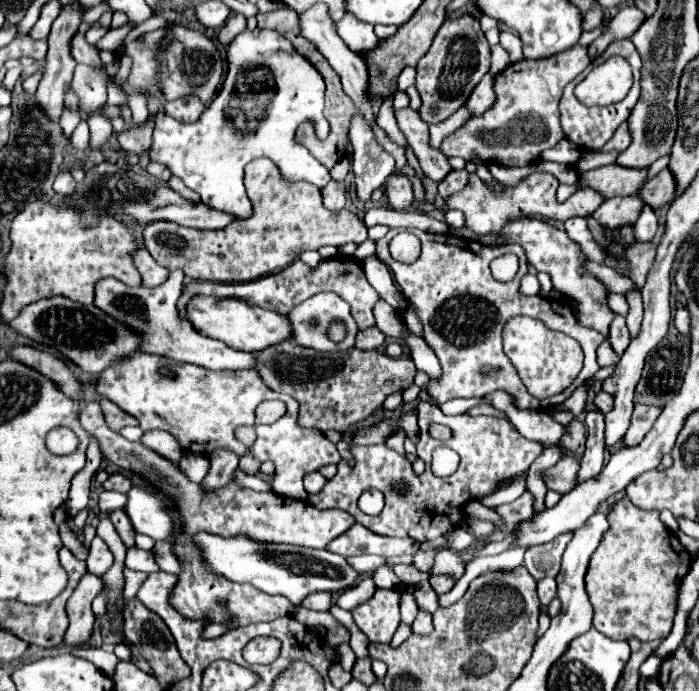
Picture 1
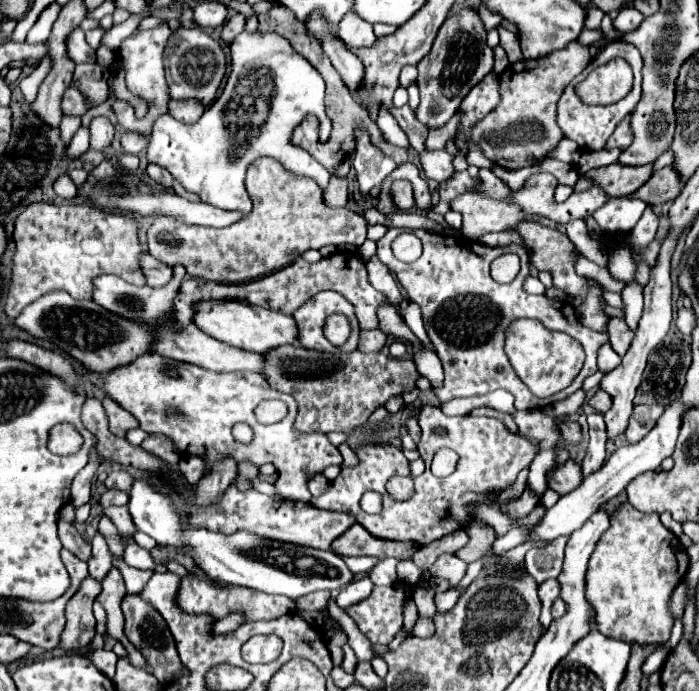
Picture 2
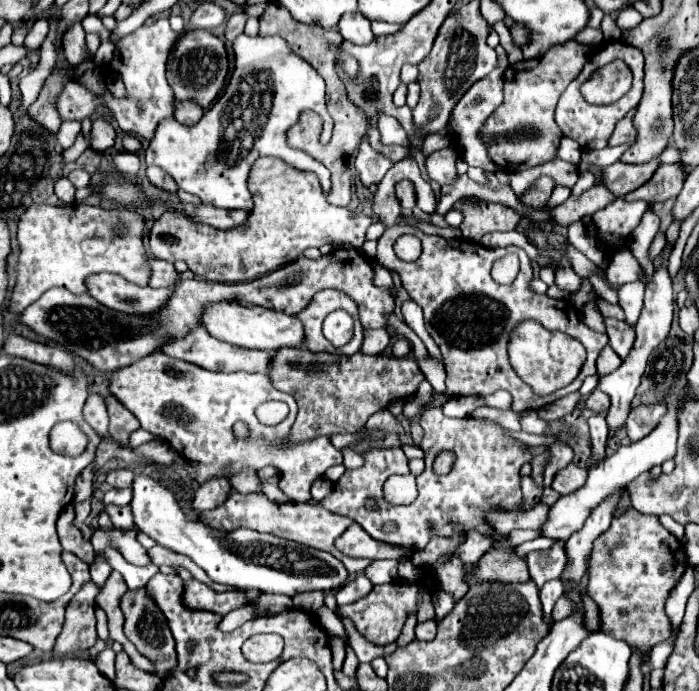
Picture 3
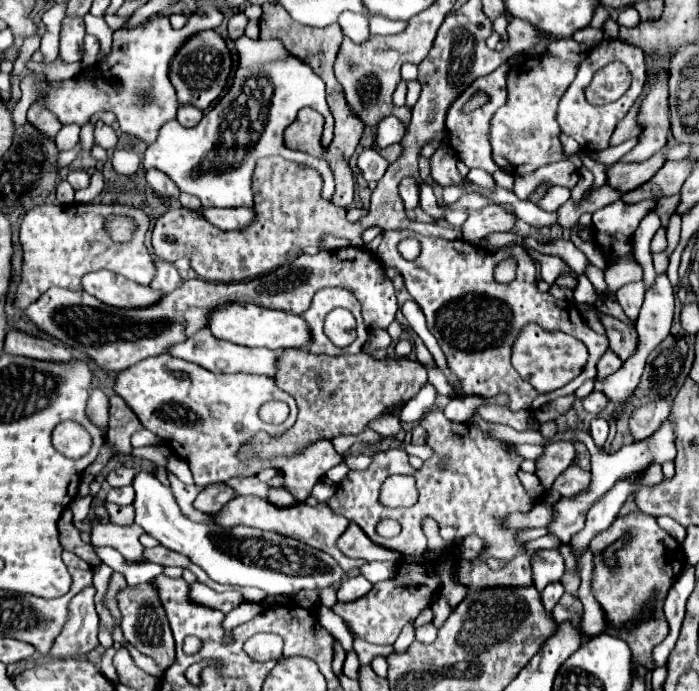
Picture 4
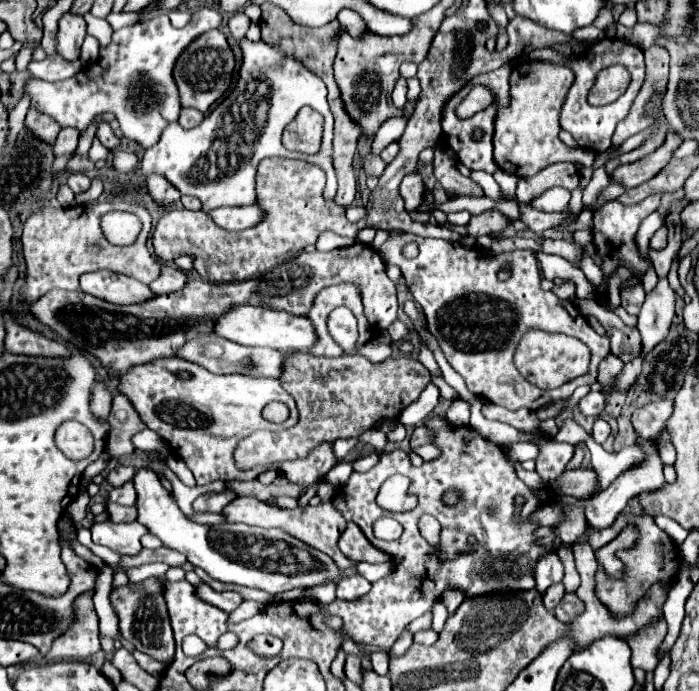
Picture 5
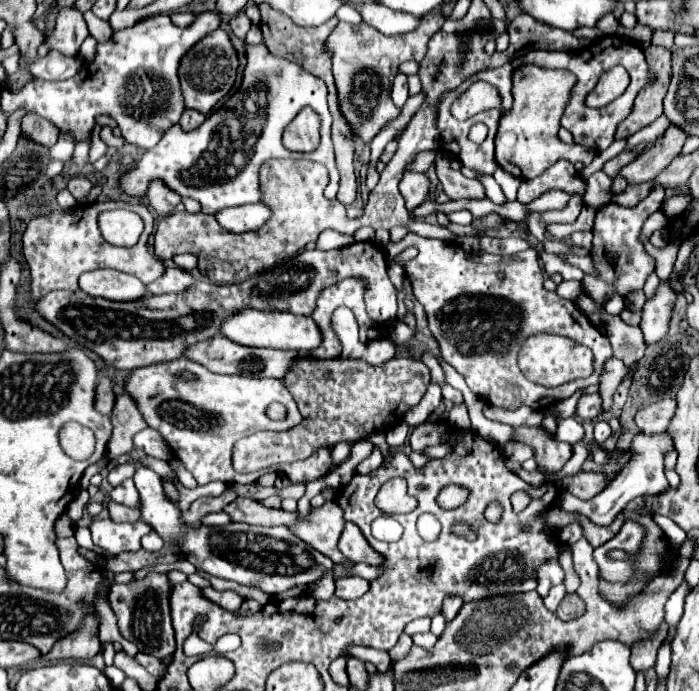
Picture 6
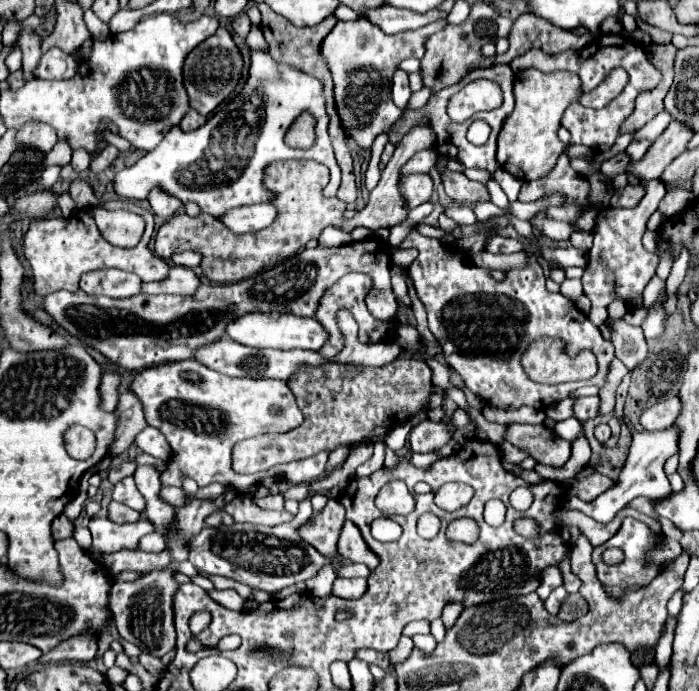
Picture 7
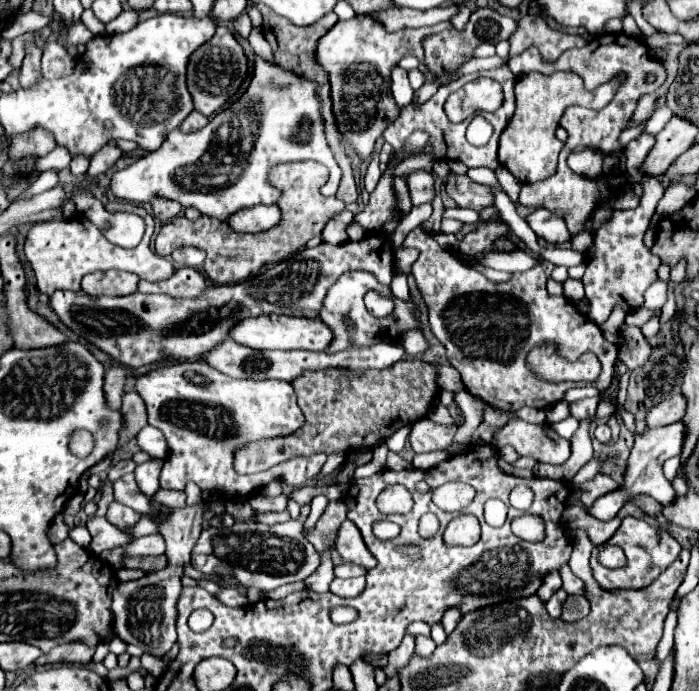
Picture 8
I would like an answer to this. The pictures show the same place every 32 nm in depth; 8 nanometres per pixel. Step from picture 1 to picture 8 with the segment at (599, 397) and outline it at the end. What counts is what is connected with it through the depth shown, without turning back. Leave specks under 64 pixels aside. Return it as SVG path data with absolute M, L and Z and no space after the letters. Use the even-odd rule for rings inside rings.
M584 398L584 400L572 402L568 408L570 408L570 414L572 414L576 420L584 420L584 418L594 416L596 406L598 406L598 398Z

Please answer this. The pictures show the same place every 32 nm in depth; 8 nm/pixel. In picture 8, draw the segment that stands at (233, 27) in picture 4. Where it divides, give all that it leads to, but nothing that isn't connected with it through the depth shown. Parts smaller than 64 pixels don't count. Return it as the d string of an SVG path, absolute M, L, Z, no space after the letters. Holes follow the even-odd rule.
M242 12L242 14L234 20L234 28L236 28L236 32L238 32L242 38L246 38L246 36L252 32L252 22L250 22L250 18L248 18L246 12Z

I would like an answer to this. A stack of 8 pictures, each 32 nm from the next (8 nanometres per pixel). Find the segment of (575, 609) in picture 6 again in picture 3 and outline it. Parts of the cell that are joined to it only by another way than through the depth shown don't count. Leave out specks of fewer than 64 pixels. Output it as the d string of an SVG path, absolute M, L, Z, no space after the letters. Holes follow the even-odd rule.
M562 596L562 598L556 602L554 610L552 610L552 618L554 618L554 620L564 620L564 618L568 618L568 614L572 614L572 612L574 612L572 600L566 598L566 596Z

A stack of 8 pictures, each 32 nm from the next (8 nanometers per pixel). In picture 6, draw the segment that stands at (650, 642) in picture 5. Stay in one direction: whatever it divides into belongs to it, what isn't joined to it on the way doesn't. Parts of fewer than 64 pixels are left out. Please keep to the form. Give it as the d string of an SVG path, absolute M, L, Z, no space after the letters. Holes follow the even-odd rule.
M662 624L652 640L646 640L644 644L640 642L632 648L630 664L634 666L634 670L646 670L646 668L652 668L656 664L656 652L658 652L662 640L666 638L666 632L668 632L668 628L666 628L666 624Z

